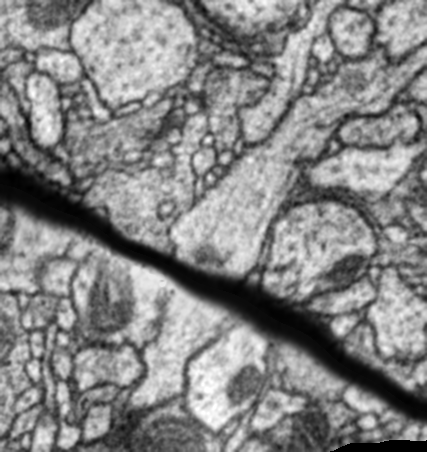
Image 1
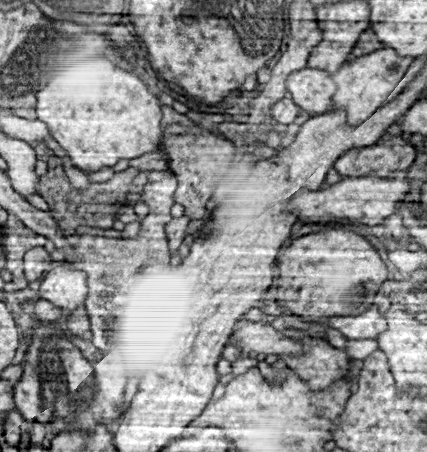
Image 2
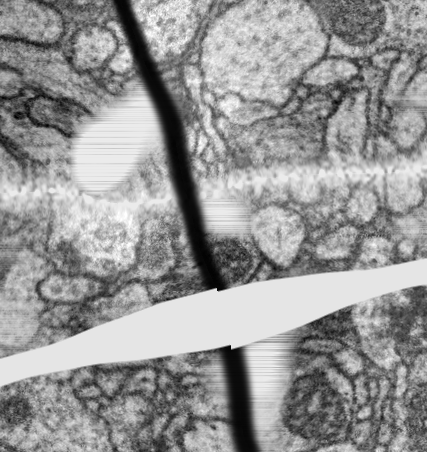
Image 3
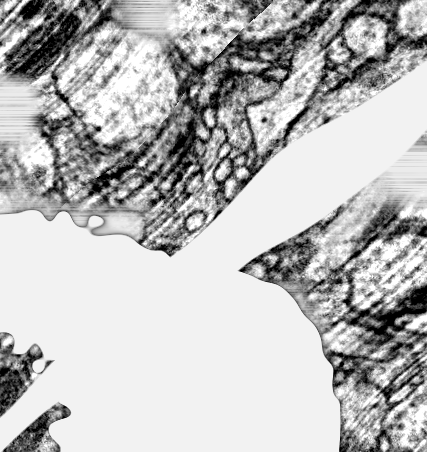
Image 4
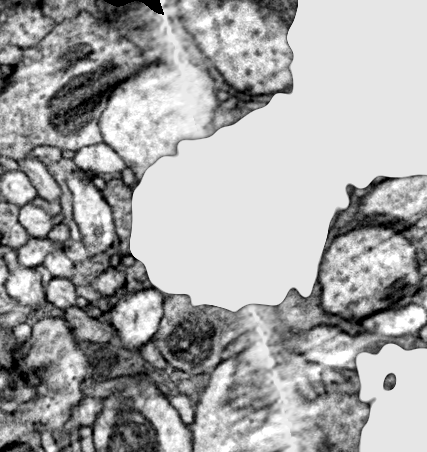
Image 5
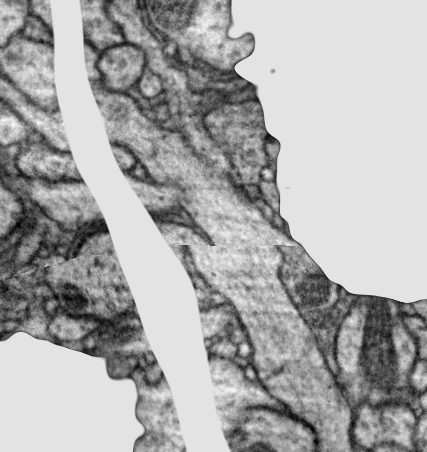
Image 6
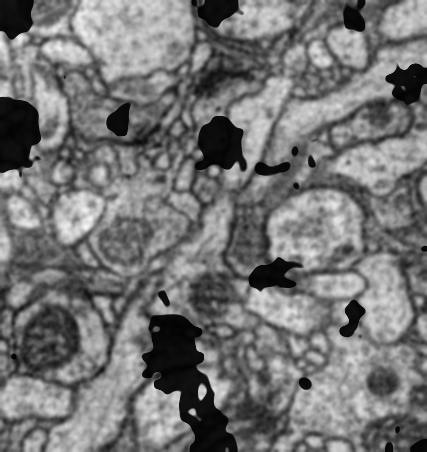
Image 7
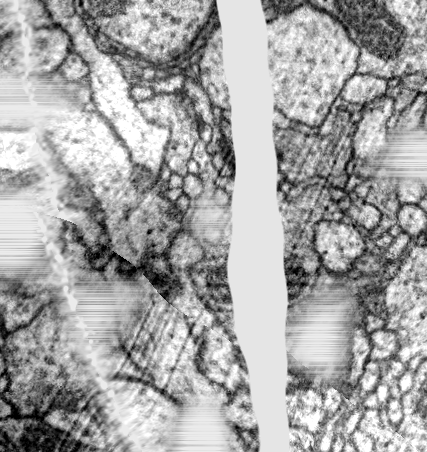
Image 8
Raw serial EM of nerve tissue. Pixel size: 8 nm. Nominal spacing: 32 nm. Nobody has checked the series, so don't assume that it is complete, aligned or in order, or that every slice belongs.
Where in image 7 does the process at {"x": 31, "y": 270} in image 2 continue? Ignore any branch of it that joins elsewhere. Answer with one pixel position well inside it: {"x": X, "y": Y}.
{"x": 62, "y": 173}

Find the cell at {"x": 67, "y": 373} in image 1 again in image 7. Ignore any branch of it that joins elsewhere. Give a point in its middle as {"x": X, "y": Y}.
{"x": 5, "y": 364}

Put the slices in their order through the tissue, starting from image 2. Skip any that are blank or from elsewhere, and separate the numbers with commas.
2, 6, 1, 8, 4, 5, 3, 7

